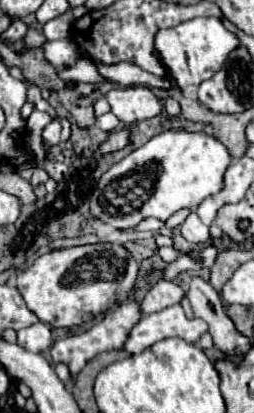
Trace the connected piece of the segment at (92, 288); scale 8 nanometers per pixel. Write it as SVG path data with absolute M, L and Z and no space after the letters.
M97 243L97 245L83 245L83 247L71 247L47 253L35 263L23 271L17 277L17 289L21 291L27 307L45 323L53 327L73 327L81 325L85 321L91 321L97 313L111 309L113 305L121 303L133 293L135 281L139 275L139 267L133 259L133 255L119 243Z

